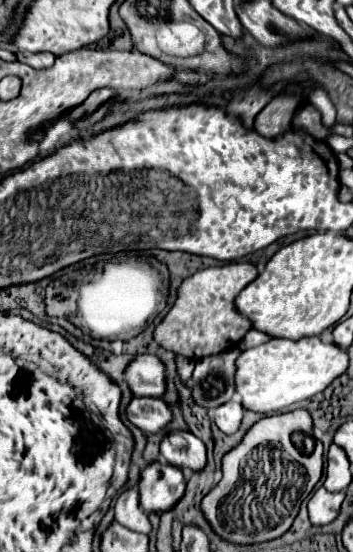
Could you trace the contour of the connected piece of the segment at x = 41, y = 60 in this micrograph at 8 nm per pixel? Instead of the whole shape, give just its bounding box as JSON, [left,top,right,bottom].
[24,53,54,69]

